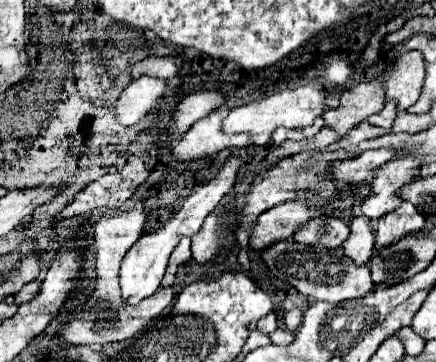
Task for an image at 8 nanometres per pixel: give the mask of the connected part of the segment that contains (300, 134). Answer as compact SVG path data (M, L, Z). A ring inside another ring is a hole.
M317 118L315 120L315 124L313 126L309 126L309 128L299 128L299 130L291 130L289 132L289 138L291 140L301 140L301 138L311 138L311 136L315 136L319 130L321 130L321 126L323 126L323 118Z

